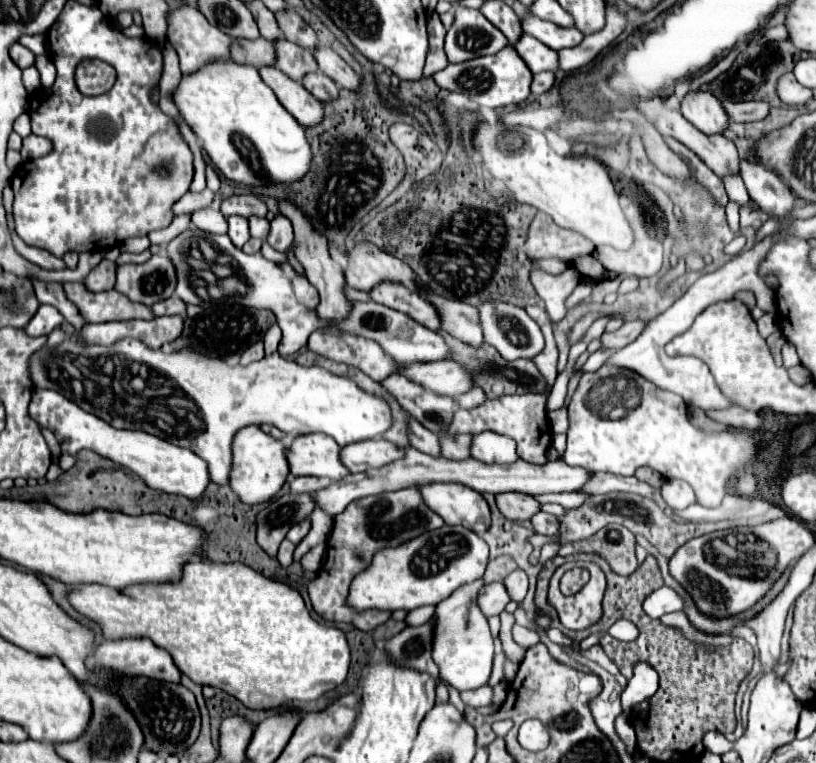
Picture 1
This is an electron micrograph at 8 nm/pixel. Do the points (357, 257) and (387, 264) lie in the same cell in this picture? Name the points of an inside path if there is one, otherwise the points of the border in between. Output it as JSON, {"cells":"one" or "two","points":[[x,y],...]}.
{"cells":"one","points":[[372,261]]}

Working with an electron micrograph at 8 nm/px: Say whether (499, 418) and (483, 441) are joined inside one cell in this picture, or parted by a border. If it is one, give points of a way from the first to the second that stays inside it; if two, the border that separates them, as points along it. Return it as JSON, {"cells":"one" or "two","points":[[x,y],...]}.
{"cells":"two","points":[[471,435],[478,432],[492,431],[509,436],[515,440],[519,459]]}

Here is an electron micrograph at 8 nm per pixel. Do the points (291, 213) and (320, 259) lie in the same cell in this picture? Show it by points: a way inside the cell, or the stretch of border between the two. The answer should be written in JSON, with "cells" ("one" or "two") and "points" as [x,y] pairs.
{"cells":"one","points":[[311,248]]}

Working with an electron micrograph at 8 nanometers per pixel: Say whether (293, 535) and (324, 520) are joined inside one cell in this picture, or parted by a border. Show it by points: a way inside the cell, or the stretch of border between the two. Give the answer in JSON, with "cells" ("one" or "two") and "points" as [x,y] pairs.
{"cells":"two","points":[[296,545],[298,545],[306,537],[306,534],[308,534],[308,532],[310,531],[311,520],[308,518]]}

